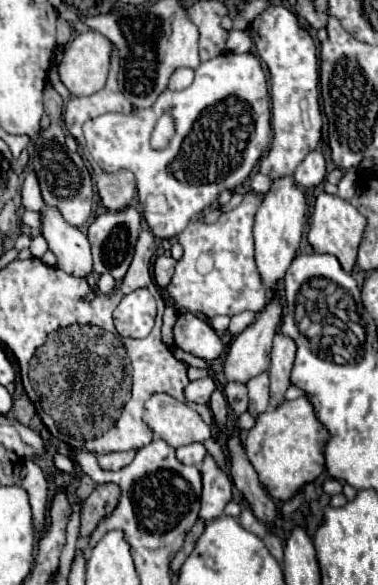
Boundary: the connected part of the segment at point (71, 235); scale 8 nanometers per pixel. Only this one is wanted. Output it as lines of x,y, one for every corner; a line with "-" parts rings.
44,206
42,210
42,234
48,242
48,248
58,258
58,268
70,276
86,278
94,272
92,252
88,238
76,228
64,222
56,208

